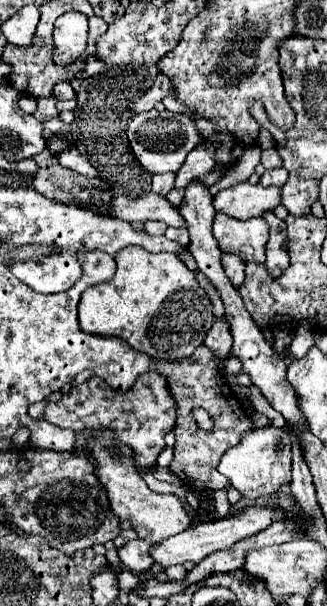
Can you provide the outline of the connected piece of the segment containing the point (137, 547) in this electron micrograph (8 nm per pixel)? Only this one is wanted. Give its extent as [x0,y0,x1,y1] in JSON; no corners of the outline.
[117,540,153,572]

